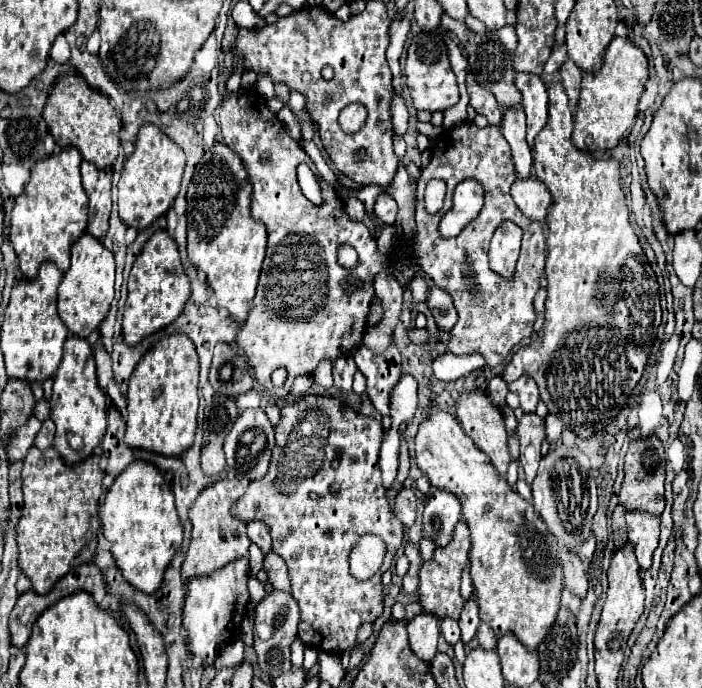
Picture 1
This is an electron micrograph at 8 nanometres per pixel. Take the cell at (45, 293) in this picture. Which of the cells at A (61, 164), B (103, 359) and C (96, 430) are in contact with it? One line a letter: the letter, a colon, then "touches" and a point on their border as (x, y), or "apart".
A: touches (40, 266)
B: apart
C: touches (61, 355)

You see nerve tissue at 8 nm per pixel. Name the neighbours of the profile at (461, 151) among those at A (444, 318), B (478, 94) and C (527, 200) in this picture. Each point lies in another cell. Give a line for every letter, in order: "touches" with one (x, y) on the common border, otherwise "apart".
A: touches (452, 303)
B: touches (494, 126)
C: touches (517, 205)

